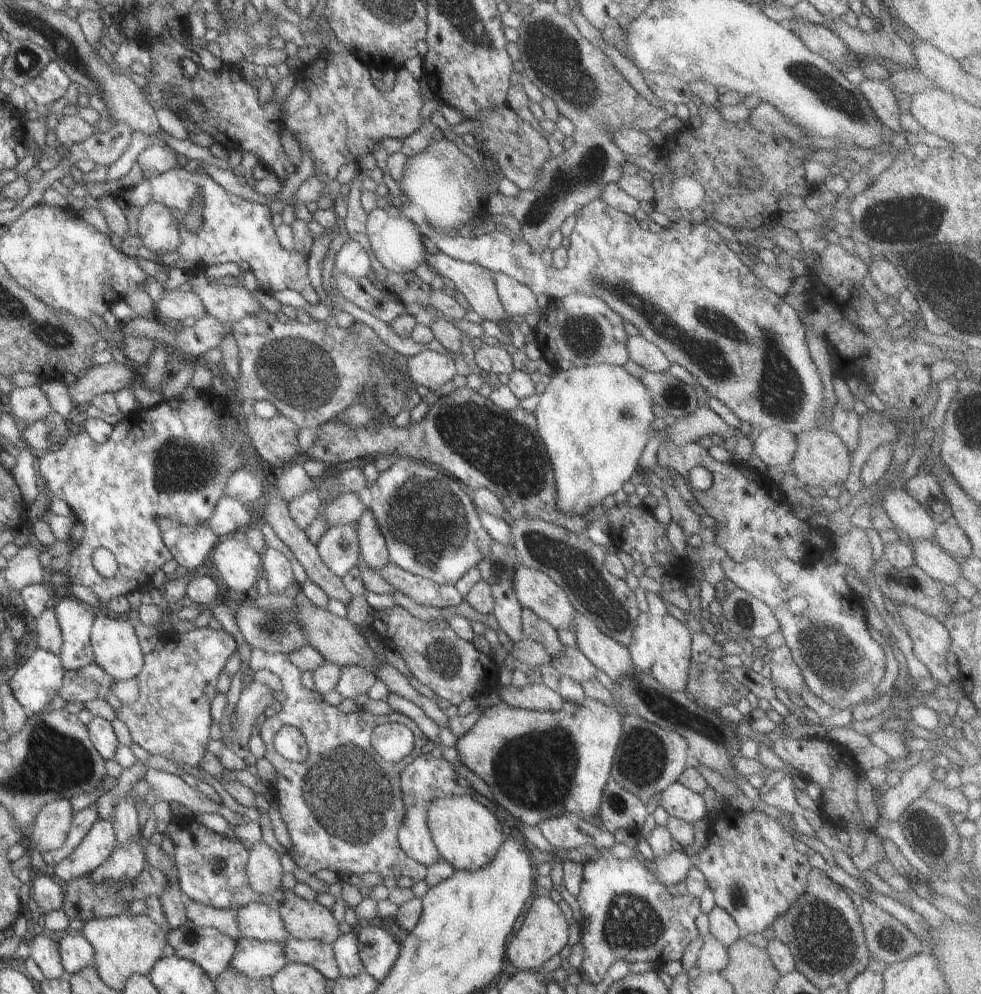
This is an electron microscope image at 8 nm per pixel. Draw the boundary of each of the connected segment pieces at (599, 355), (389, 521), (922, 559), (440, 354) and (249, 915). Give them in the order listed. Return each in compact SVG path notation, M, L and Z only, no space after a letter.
M571 292L561 298L549 298L547 308L540 312L539 322L532 329L535 334L537 349L541 357L555 371L568 370L572 367L585 367L595 364L622 366L628 359L625 342L629 339L623 330L623 318L613 312L603 300L595 296Z
M409 458L396 459L391 468L377 474L373 484L364 491L365 506L373 514L377 528L385 540L388 562L436 584L454 586L465 572L489 552L493 540L479 523L475 506L460 486L460 483L437 470L417 464Z
M911 540L913 563L935 582L951 586L960 576L959 564L937 544L927 540Z
M433 346L413 356L405 356L405 373L413 384L435 390L457 375L454 364L448 354Z
M253 902L237 909L235 914L241 937L261 942L285 942L289 938L276 910Z

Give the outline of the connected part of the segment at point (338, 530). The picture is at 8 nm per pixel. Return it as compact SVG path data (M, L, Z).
M353 522L333 524L327 527L314 548L325 568L341 579L357 564L357 529L353 528Z

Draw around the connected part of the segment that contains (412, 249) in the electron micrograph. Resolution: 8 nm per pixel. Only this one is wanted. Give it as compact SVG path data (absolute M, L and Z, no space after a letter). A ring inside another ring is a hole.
M395 206L376 207L371 210L365 220L364 228L373 258L385 270L392 273L413 272L425 260L427 252L421 242L422 236L415 228L415 224L404 217Z

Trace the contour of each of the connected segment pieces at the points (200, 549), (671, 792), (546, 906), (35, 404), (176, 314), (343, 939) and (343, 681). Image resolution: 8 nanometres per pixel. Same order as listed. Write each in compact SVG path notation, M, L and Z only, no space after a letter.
M159 519L158 528L163 545L178 566L187 571L197 570L208 561L208 554L216 546L218 537L201 523L183 526L175 520Z
M675 782L659 794L659 806L665 810L668 817L692 825L707 814L702 796Z
M533 897L519 930L515 931L505 946L504 955L516 971L538 971L542 964L567 945L568 926L559 906L551 898Z
M38 384L23 388L13 387L5 394L3 406L20 429L47 418L53 412Z
M171 289L163 291L161 298L156 302L153 301L151 312L155 318L173 319L178 325L188 316L197 320L206 315L201 302L199 302L199 298L191 291L182 292Z
M353 930L339 934L330 946L339 976L351 978L363 971L361 960L357 956L357 950L359 950L357 948L357 934Z
M343 666L340 668L334 690L342 699L355 702L358 695L367 694L375 680L369 670L363 670L360 666Z

